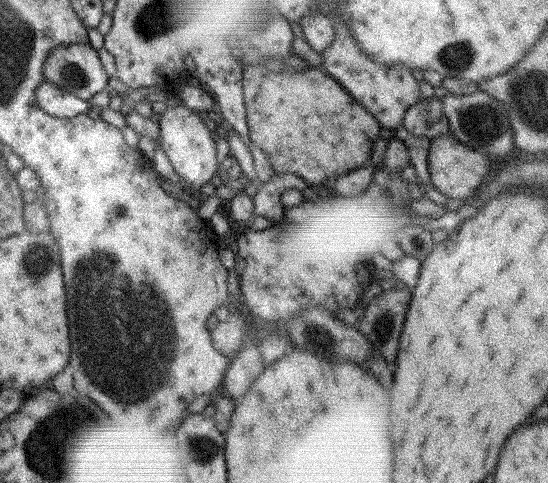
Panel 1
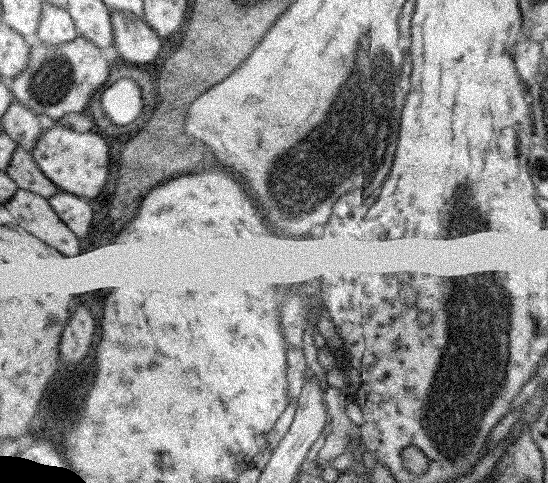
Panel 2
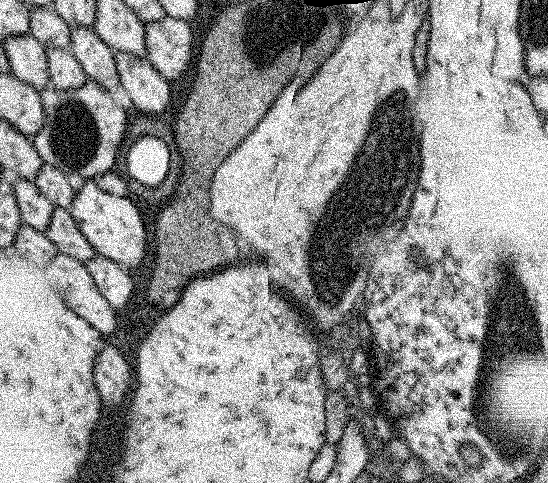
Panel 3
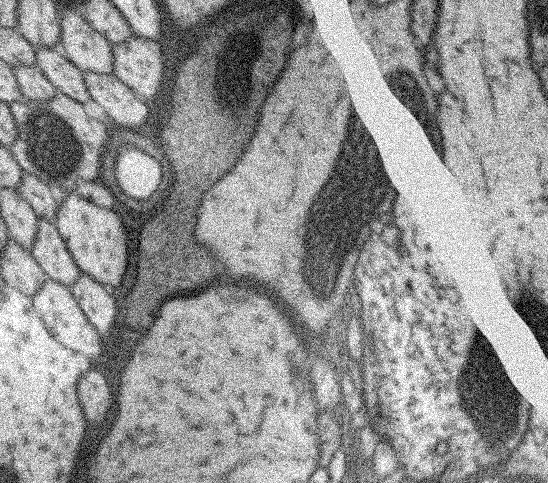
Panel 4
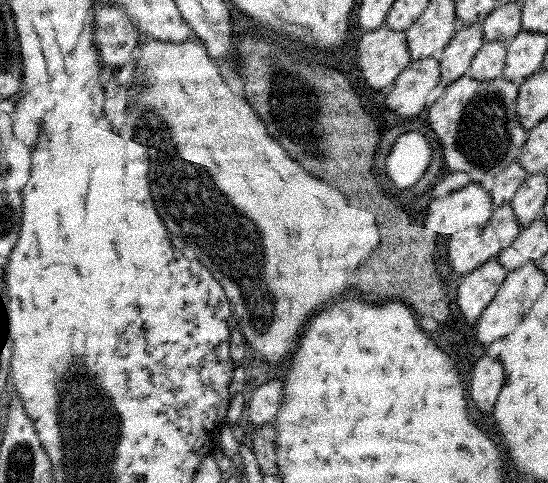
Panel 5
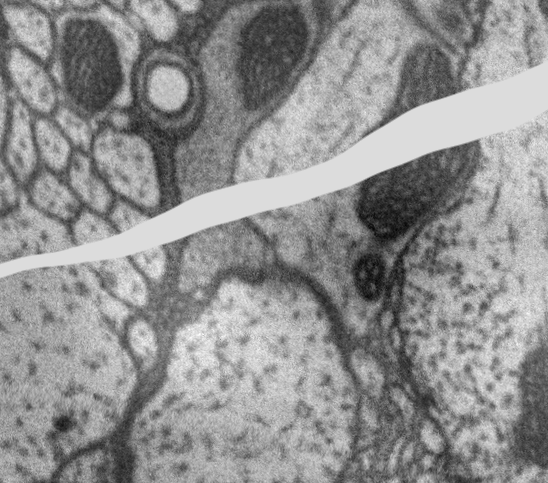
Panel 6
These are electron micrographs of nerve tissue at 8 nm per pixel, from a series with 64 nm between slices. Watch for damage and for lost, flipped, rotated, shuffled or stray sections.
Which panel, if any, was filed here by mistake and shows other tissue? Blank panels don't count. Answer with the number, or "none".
1

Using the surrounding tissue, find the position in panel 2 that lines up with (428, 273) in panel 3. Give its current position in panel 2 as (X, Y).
(395, 280)

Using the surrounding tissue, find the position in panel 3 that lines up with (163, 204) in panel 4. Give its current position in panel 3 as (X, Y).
(173, 189)

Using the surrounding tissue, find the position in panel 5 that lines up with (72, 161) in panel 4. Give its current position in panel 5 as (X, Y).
(466, 154)

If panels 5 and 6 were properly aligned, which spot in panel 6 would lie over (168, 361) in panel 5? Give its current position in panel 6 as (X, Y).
(465, 312)

